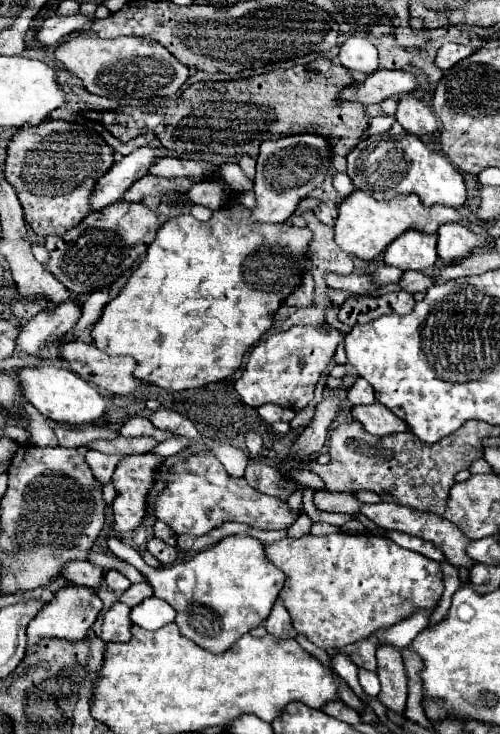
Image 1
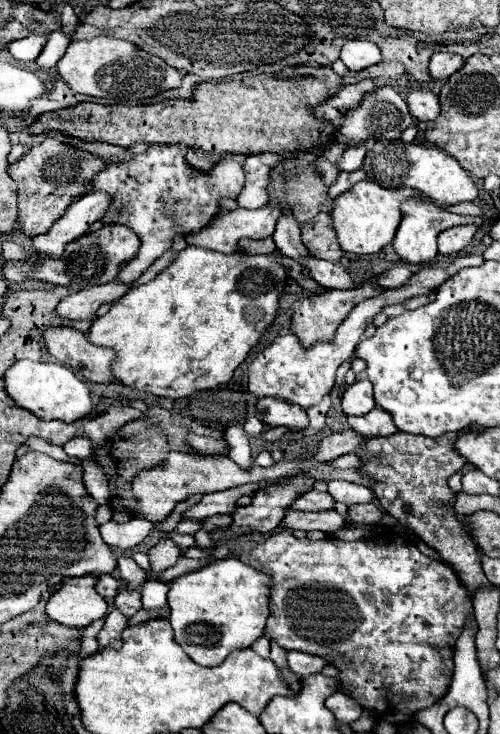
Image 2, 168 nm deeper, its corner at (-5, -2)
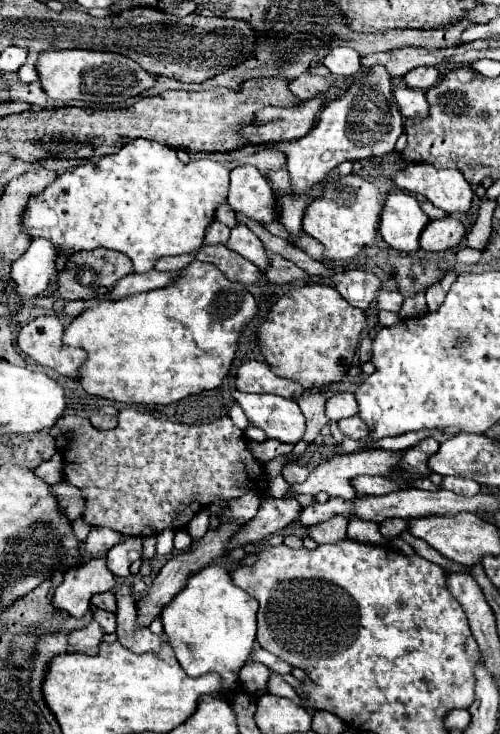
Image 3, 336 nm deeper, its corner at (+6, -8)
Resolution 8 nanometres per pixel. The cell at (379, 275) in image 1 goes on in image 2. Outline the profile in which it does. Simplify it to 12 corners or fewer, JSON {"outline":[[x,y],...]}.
{"outline":[[373,282],[293,302],[291,332],[303,348],[331,342]]}

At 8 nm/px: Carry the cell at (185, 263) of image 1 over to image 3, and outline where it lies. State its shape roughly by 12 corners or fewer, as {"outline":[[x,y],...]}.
{"outline":[[192,260],[64,330],[88,394],[218,388],[258,304]]}

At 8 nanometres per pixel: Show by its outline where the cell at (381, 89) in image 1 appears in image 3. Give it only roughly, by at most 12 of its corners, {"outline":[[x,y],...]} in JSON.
{"outline":[[326,98],[264,108],[242,130],[250,144],[298,140]]}

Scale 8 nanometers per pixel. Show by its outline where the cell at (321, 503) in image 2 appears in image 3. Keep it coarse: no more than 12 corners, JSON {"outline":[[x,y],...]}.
{"outline":[[264,498],[258,514],[230,540],[228,550],[260,542],[292,524],[294,498]]}

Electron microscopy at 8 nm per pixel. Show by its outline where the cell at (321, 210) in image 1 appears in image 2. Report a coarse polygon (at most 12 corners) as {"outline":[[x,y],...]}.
{"outline":[[327,212],[301,226],[301,240],[315,258],[339,262]]}

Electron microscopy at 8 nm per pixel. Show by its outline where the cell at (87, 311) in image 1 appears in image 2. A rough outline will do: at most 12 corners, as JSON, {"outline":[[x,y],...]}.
{"outline":[[183,144],[105,166],[101,222],[141,240],[117,276],[137,280],[177,234],[203,230],[245,174],[225,156],[205,172]]}

